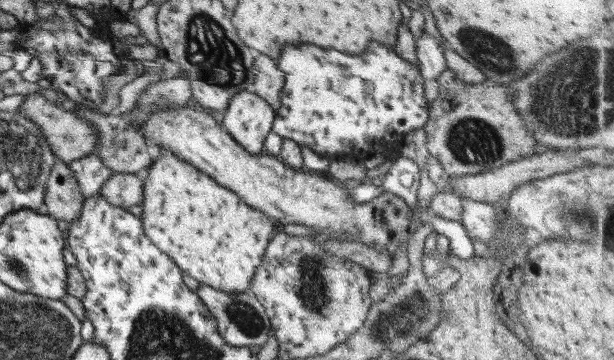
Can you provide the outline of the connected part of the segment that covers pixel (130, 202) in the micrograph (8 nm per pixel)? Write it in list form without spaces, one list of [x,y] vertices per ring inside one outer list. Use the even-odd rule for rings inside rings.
[[[112,173],[103,183],[99,195],[109,204],[127,208],[141,202],[141,178],[135,174]]]

